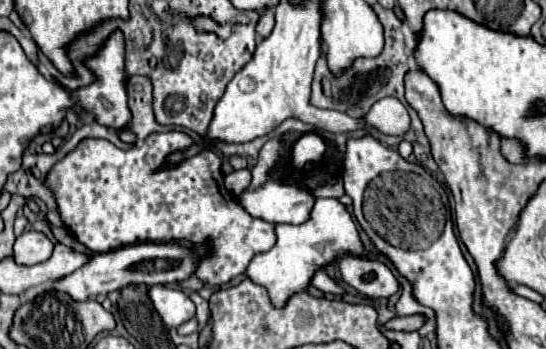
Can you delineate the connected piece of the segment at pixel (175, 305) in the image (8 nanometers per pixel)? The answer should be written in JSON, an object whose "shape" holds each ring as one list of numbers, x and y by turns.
{"shape":[[155,285,155,287,149,287,147,295,149,295,155,311,159,313,161,321,169,329,179,327,181,323,195,317,195,305,181,289]]}

